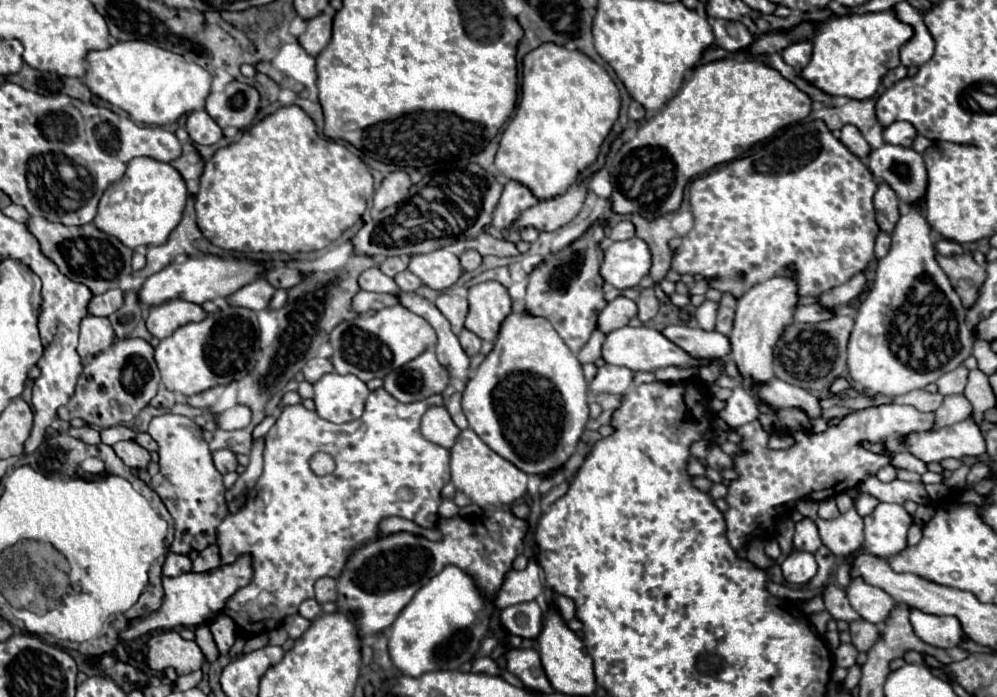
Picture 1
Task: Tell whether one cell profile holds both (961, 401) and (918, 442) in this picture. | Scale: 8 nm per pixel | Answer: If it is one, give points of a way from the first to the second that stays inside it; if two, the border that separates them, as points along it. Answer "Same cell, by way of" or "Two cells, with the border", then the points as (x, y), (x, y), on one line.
Two cells, with the border (933, 430), (941, 429), (941, 427), (948, 427), (954, 425), (955, 423), (959, 423), (959, 421), (965, 421), (965, 419), (972, 418)

